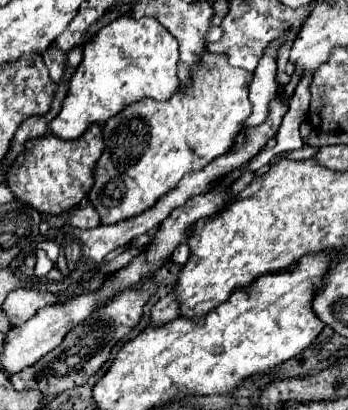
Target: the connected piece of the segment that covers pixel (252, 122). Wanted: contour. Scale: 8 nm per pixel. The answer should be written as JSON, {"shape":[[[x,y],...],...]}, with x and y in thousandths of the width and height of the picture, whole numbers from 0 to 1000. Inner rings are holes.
{"shape":[[[796,98],[784,102],[756,141],[744,146],[744,161],[733,171],[733,185],[721,195],[721,210],[716,210],[716,244],[727,254],[727,278],[704,293],[704,312],[716,307],[739,307],[750,298],[761,298],[767,288],[767,273],[773,273],[773,249],[802,229],[802,205],[790,195],[790,180],[796,180],[796,156],[790,156],[790,137],[796,137],[796,117],[813,98]]]}

